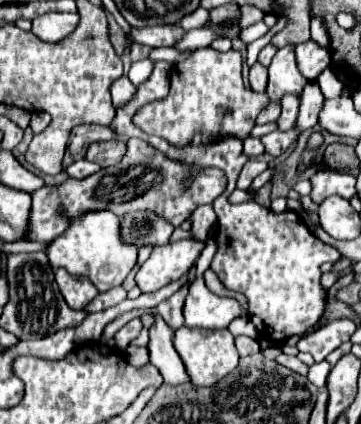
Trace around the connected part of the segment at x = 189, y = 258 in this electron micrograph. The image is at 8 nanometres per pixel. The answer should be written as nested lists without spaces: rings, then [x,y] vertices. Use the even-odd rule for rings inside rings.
[[[178,240],[156,246],[136,274],[138,288],[142,292],[156,292],[166,284],[180,280],[194,268],[204,246],[206,244],[198,240]]]

